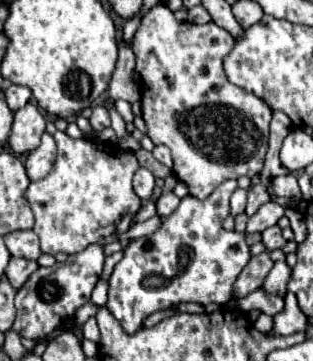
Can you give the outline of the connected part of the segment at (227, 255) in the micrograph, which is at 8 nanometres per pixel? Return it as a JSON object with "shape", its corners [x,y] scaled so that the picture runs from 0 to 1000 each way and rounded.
{"shape":[[[719,501],[655,557],[636,557],[610,540],[585,546],[572,573],[534,607],[521,607],[521,623],[489,651],[425,662],[399,684],[393,717],[367,734],[361,762],[348,773],[348,834],[342,834],[342,856],[387,895],[399,922],[412,928],[438,922],[457,906],[457,889],[482,867],[508,856],[534,856],[546,845],[604,839],[604,834],[642,845],[668,845],[668,839],[712,845],[744,823],[744,784],[802,717],[783,645],[738,645],[706,629],[706,612],[732,596],[732,546],[751,524],[757,524],[757,501]]]}

